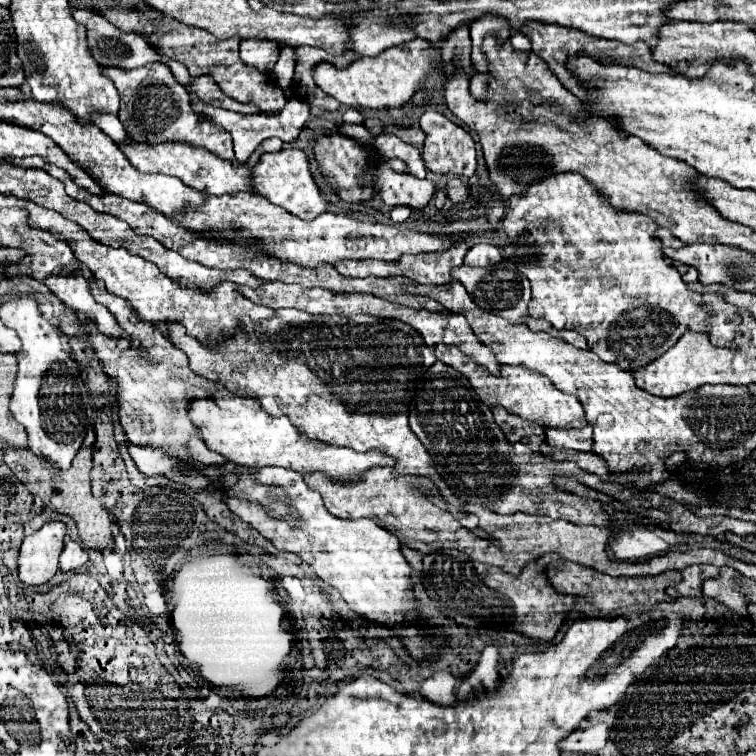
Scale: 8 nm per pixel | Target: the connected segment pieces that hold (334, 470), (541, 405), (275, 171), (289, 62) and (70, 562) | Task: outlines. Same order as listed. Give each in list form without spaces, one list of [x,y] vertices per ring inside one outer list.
[[[188,388],[186,398],[190,400],[188,416],[192,424],[202,432],[202,440],[212,452],[222,454],[234,464],[240,466],[282,466],[288,470],[296,470],[300,474],[310,472],[326,472],[328,476],[344,482],[358,480],[366,470],[374,466],[394,466],[394,460],[382,452],[354,452],[350,448],[328,446],[322,442],[310,442],[304,434],[286,418],[274,418],[262,410],[256,396],[234,396],[248,392],[230,392],[226,388],[218,388],[216,392],[206,392],[204,388]]]
[[[438,344],[434,354],[442,364],[450,364],[458,372],[462,372],[472,382],[472,388],[476,390],[476,394],[484,398],[490,408],[502,406],[510,414],[522,416],[524,420],[530,420],[544,428],[582,428],[586,424],[584,408],[580,400],[576,396],[560,392],[554,384],[550,384],[550,380],[546,380],[546,376],[538,372],[530,372],[522,366],[502,366],[500,374],[492,376],[486,372],[484,366],[476,364],[470,356],[460,352],[456,346],[448,346],[448,344]]]
[[[284,148],[274,154],[264,154],[258,166],[252,168],[252,184],[260,196],[266,196],[272,204],[286,208],[300,220],[314,220],[328,208],[328,202],[308,170],[308,156],[300,148]]]
[[[282,44],[280,46],[280,58],[274,66],[274,78],[276,78],[276,84],[286,90],[292,82],[292,74],[294,74],[294,48],[288,48],[288,44]]]
[[[68,540],[60,554],[60,572],[74,572],[88,562],[88,552],[80,542]]]

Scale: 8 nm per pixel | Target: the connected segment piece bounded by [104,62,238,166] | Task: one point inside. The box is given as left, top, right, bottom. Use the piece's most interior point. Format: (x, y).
(154, 108)

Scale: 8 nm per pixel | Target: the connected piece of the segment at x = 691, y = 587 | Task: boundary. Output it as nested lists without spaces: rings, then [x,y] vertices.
[[[688,566],[682,570],[682,582],[676,586],[678,596],[702,598],[702,584],[708,578],[718,578],[720,568],[716,566]]]

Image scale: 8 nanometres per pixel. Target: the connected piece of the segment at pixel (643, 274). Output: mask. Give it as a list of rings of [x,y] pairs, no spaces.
[[[576,172],[548,176],[546,180],[538,180],[538,184],[530,184],[522,196],[512,196],[508,214],[502,222],[508,238],[504,256],[512,260],[532,284],[530,316],[548,320],[556,330],[578,332],[600,360],[618,364],[618,368],[626,372],[642,368],[674,346],[678,328],[696,332],[708,330],[714,346],[734,348],[738,308],[724,302],[718,294],[692,292],[680,272],[664,262],[662,244],[654,234],[658,224],[642,214],[614,212],[614,208],[594,192],[594,186],[588,180],[582,180]]]

